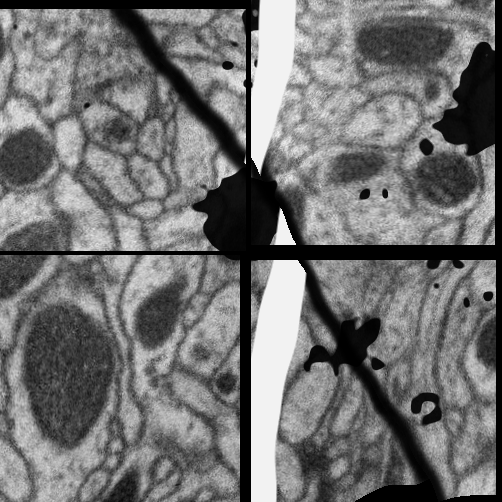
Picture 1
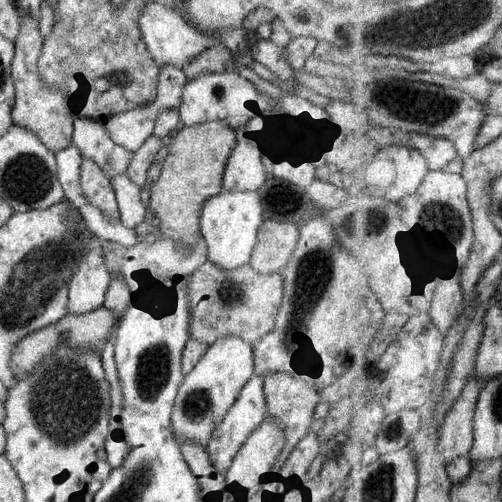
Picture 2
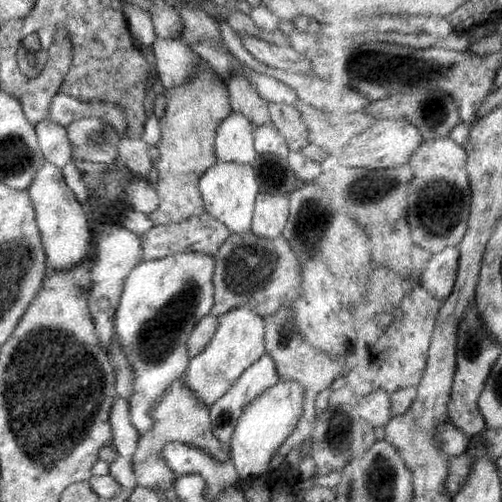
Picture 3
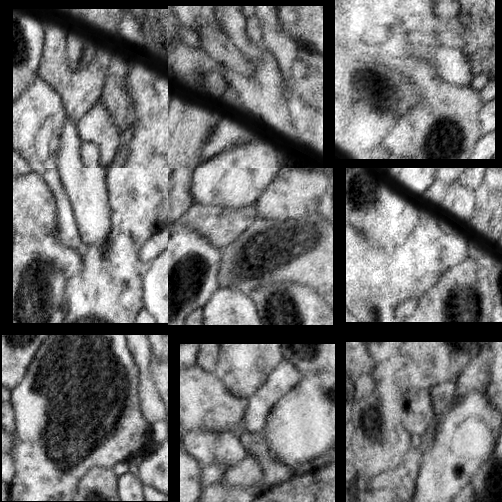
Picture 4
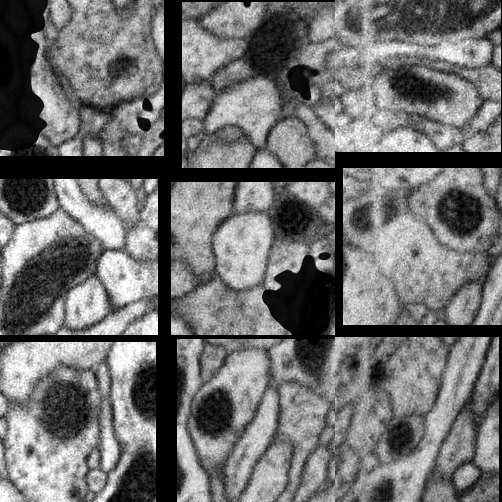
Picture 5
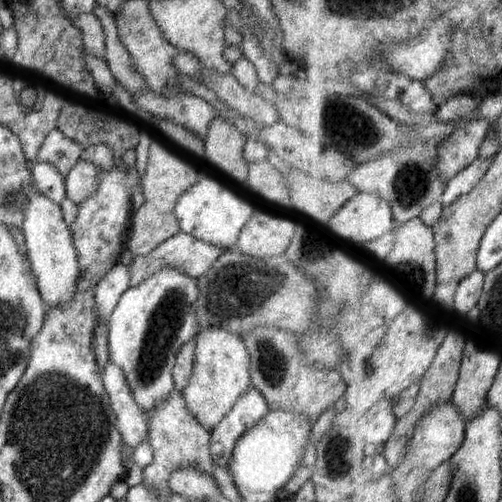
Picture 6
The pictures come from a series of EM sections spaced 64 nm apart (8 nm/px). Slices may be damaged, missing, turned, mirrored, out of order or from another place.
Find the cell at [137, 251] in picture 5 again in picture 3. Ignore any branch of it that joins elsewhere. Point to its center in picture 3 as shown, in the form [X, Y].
[189, 138]

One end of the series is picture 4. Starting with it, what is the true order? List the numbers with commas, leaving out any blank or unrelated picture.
4, 6, 3, 1, 2, 5

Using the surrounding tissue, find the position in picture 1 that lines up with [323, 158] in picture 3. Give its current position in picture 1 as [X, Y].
[317, 135]

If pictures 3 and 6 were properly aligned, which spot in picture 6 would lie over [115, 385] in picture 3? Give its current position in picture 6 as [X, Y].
[115, 423]

